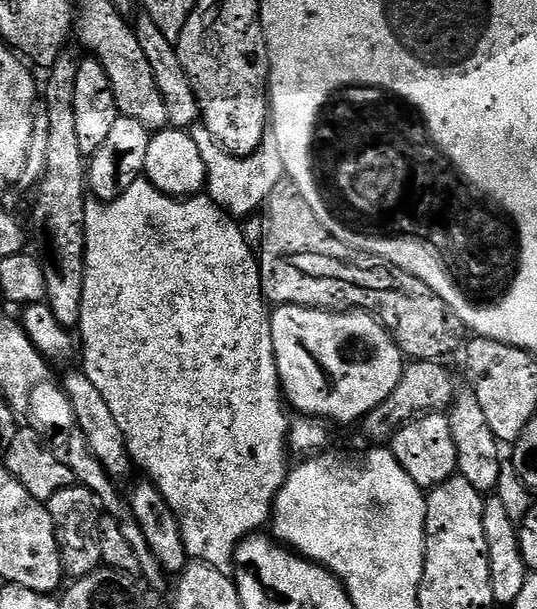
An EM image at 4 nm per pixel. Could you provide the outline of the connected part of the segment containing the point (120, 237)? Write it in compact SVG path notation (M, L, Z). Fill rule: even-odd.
M139 180L135 184L131 184L131 188L127 188L127 192L123 192L118 198L89 200L85 203L85 283L83 284L81 325L79 327L79 333L81 333L81 338L79 334L79 354L85 357L83 373L87 376L87 380L91 380L91 384L95 384L95 388L99 388L103 400L107 400L107 408L111 408L111 413L114 414L116 422L119 423L119 429L123 432L123 440L129 449L129 457L138 467L142 466L145 469L144 477L155 483L159 492L163 492L167 504L171 504L171 512L175 512L175 516L179 520L179 528L183 532L183 544L187 548L190 559L204 562L206 566L213 566L216 570L223 571L228 571L234 565L233 554L237 551L237 545L254 532L260 531L261 525L264 523L266 525L270 521L273 501L277 498L289 471L287 456L289 457L288 436L291 420L285 412L287 408L283 399L281 378L277 374L277 361L271 340L271 306L265 297L265 293L261 291L261 263L258 255L255 253L254 247L253 250L249 247L249 242L245 239L240 224L242 223L236 217L230 215L221 206L217 206L208 196L171 198L168 194L155 189L148 180Z

